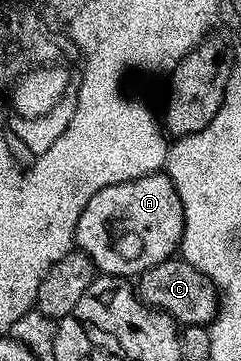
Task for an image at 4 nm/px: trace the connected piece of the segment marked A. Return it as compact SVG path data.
M160 173L137 177L133 181L121 181L93 193L77 221L73 243L84 255L91 258L96 272L103 275L138 277L142 271L153 269L153 265L161 265L161 261L172 258L178 252L182 236L183 210L177 197L177 189L166 173Z

